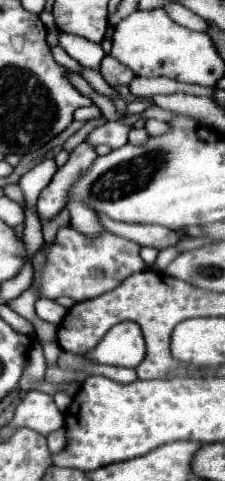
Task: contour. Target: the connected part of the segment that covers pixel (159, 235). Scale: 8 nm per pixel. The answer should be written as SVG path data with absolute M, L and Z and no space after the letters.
M100 215L102 225L120 237L126 237L130 241L136 241L138 245L150 245L156 249L164 249L168 245L178 243L178 233L158 227L158 225L126 225L126 223L114 223L112 219Z

